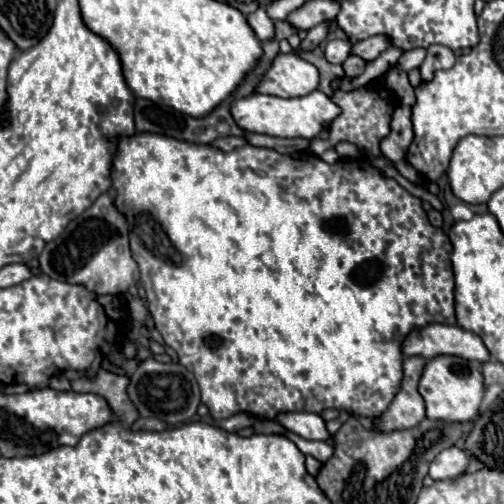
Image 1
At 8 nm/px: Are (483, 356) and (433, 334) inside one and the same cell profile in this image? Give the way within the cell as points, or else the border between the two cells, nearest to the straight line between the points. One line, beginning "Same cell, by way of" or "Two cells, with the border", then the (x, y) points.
Same cell, by way of (452, 348)

